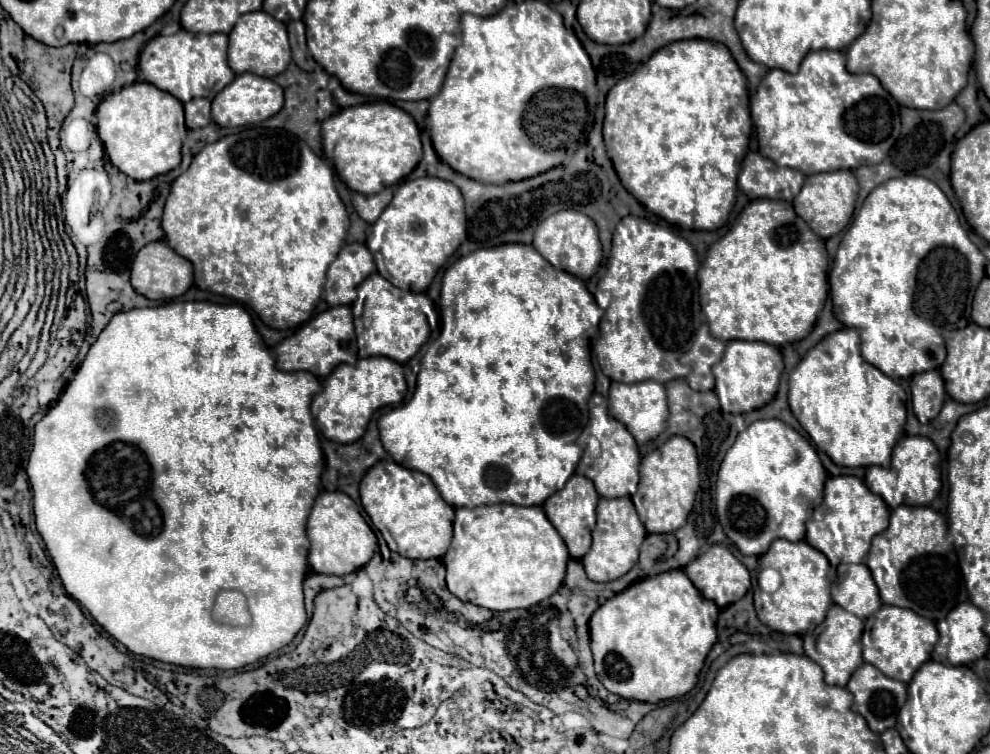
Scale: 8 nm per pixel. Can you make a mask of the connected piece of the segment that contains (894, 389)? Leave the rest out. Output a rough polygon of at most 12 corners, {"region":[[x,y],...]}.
{"region":[[843,327],[789,375],[789,407],[841,467],[891,467],[903,389]]}

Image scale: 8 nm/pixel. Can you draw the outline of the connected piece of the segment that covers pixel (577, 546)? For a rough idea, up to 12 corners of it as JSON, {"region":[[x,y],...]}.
{"region":[[575,473],[543,503],[573,559],[591,547],[597,495]]}

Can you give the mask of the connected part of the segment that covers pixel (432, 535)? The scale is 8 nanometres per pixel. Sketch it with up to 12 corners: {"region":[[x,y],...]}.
{"region":[[391,459],[359,485],[389,549],[439,559],[455,509]]}

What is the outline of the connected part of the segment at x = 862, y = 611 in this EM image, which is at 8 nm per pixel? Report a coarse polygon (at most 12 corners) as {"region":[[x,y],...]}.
{"region":[[865,563],[839,565],[833,601],[865,619],[881,607]]}

